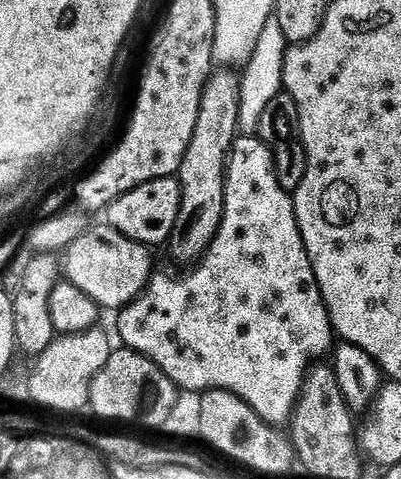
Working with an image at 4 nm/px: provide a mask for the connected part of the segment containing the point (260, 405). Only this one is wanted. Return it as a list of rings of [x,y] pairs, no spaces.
[[[239,136],[235,140],[230,163],[226,167],[226,210],[222,226],[216,239],[210,244],[210,250],[190,272],[194,273],[188,274],[183,281],[177,281],[176,278],[169,277],[168,274],[160,273],[160,271],[153,274],[145,292],[117,314],[118,333],[122,336],[121,344],[155,361],[164,371],[164,375],[168,375],[168,379],[172,379],[179,390],[186,392],[187,389],[190,393],[201,395],[207,389],[223,389],[236,395],[244,403],[248,403],[248,407],[252,407],[252,411],[256,411],[256,415],[260,415],[260,419],[264,419],[269,425],[285,426],[285,421],[287,424],[294,416],[294,410],[302,396],[302,386],[306,384],[307,373],[315,363],[325,358],[322,356],[326,352],[327,356],[335,348],[336,334],[334,326],[330,323],[330,313],[326,310],[318,280],[312,271],[312,263],[308,259],[304,239],[300,235],[300,227],[294,214],[294,198],[284,187],[280,187],[274,170],[274,157],[270,154],[270,148],[262,142],[261,137]]]

